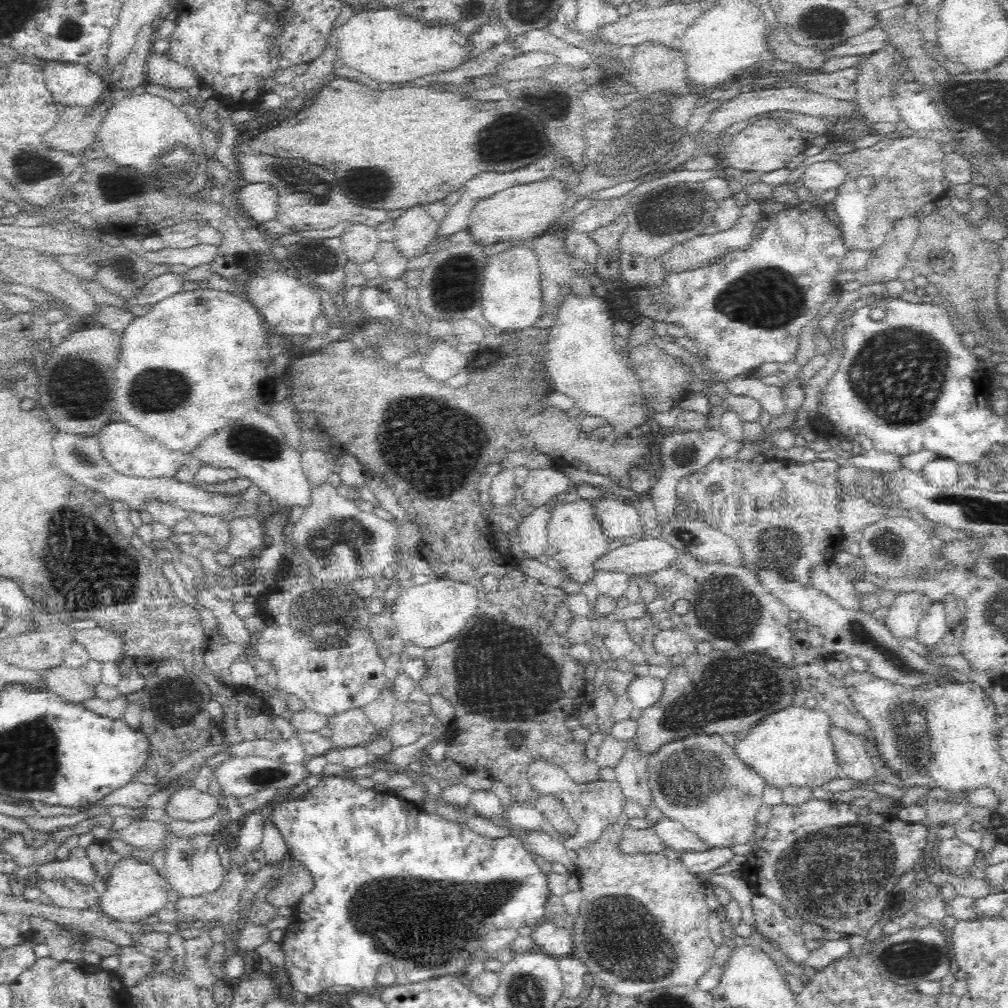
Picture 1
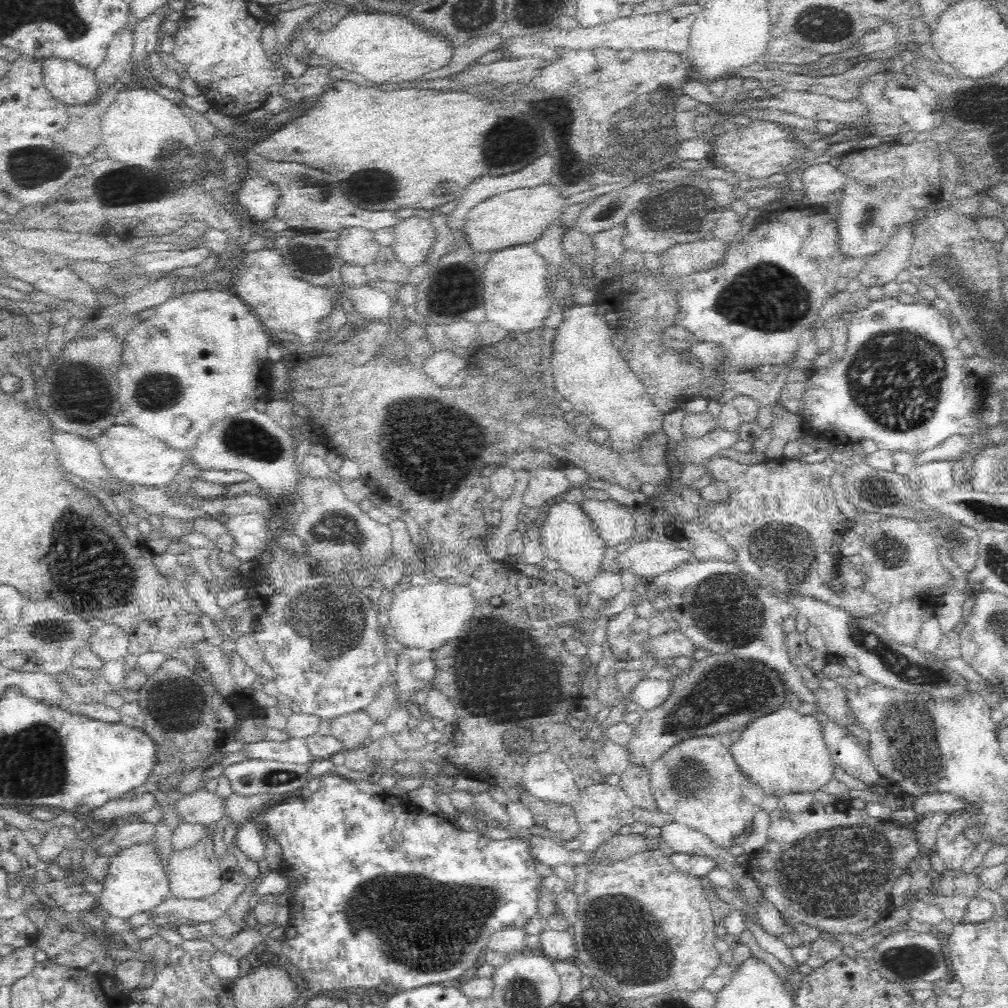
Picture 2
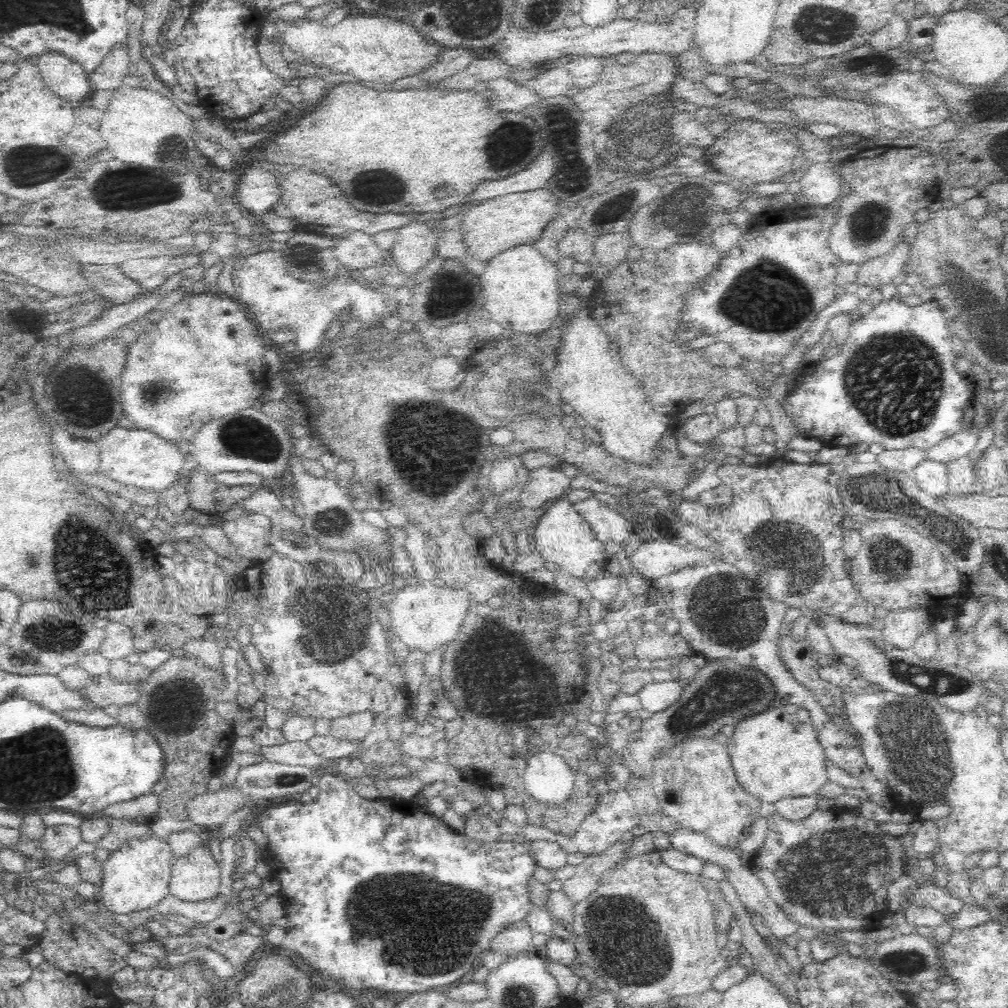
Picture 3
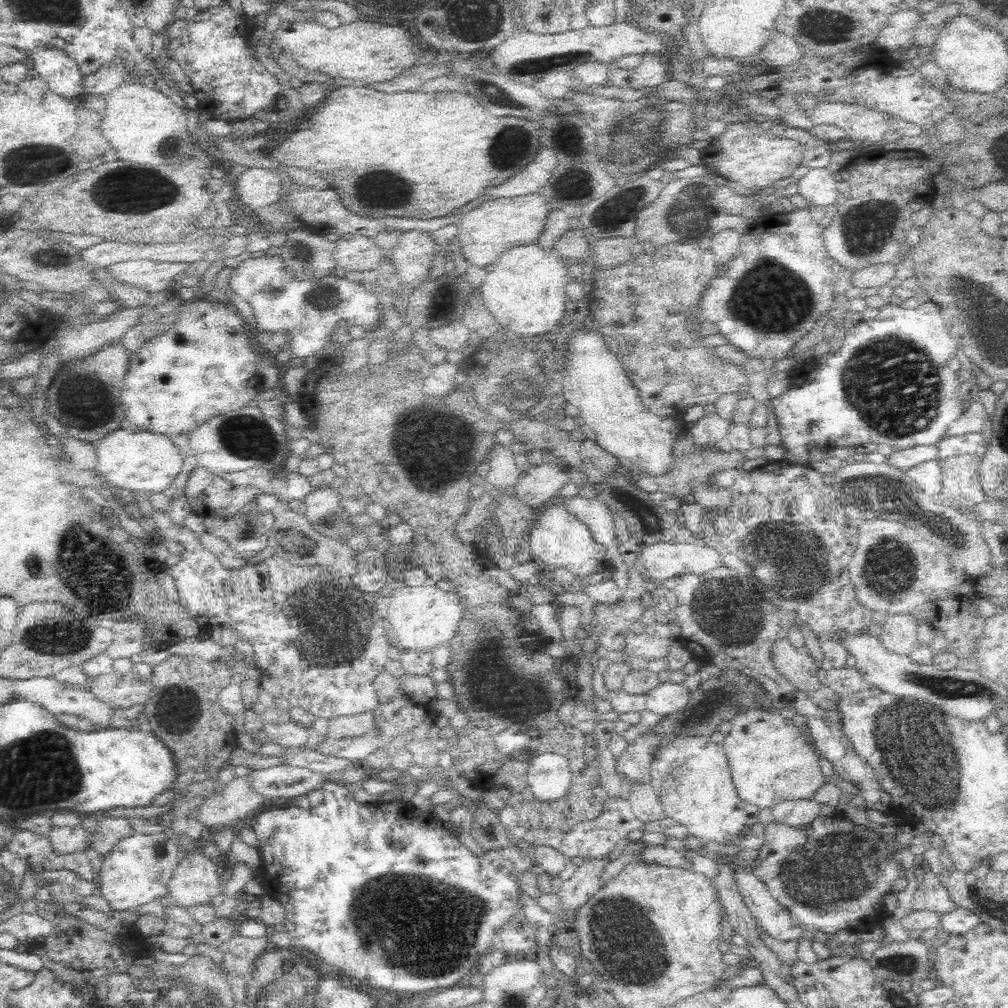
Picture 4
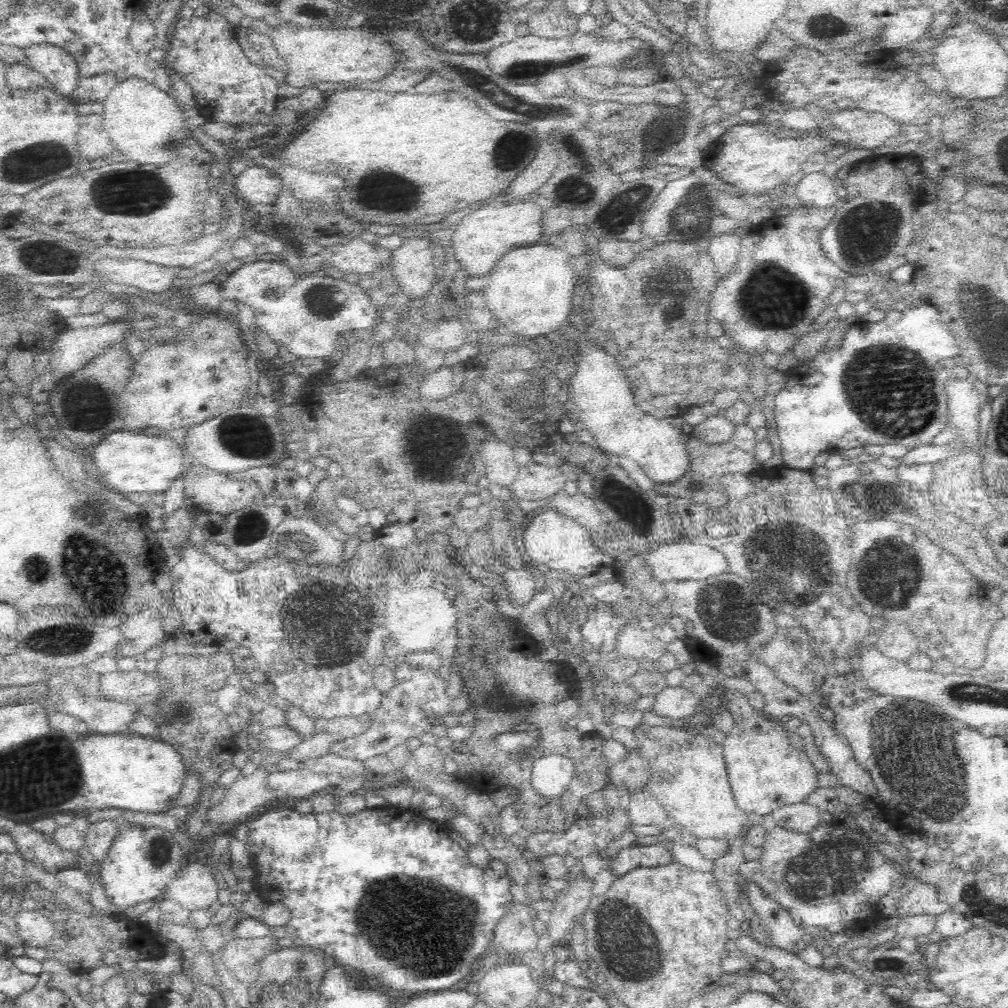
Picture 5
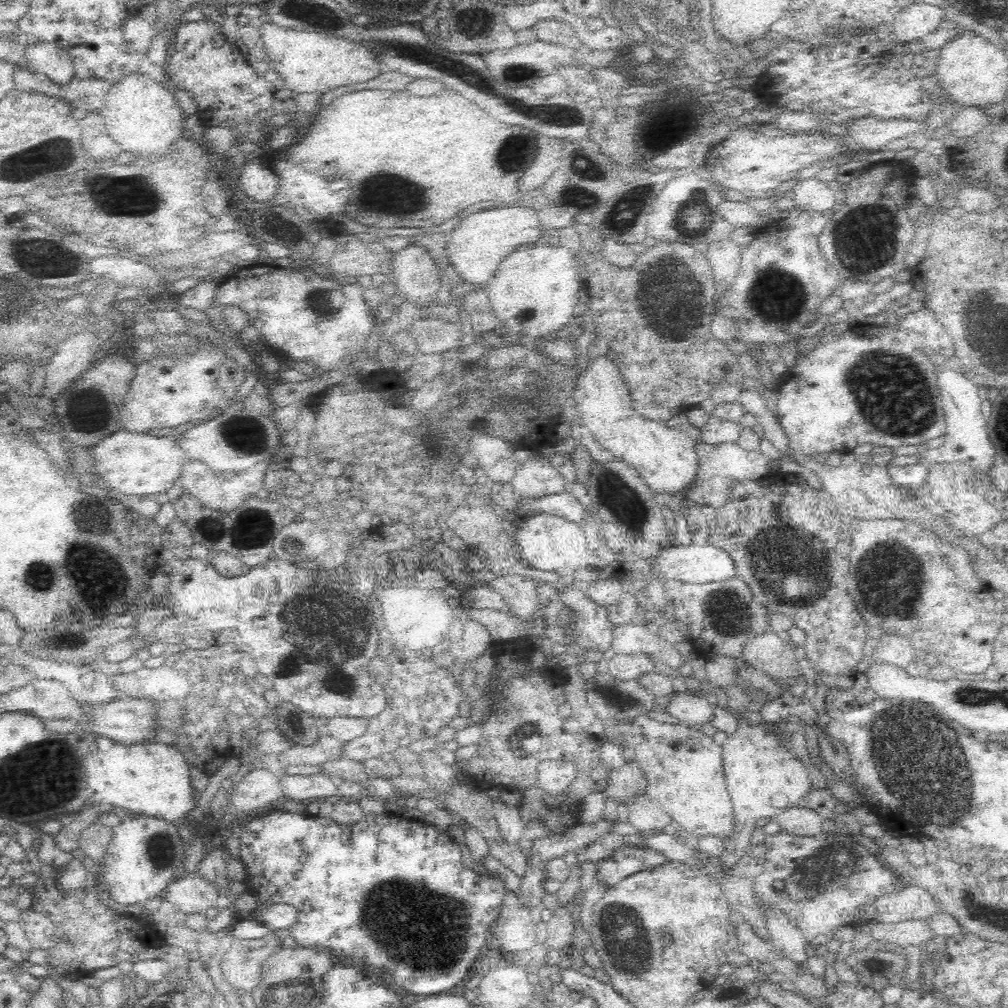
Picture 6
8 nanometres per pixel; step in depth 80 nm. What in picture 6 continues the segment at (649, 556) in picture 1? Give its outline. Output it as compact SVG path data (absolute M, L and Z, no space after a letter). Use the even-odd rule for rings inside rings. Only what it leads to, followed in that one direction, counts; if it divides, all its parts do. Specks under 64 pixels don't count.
M672 546L672 550L666 550L658 556L656 564L664 572L667 579L682 580L690 584L706 584L706 582L726 582L738 576L734 560L728 552L718 547L711 547L712 554L708 554L708 548L702 550L698 546Z

